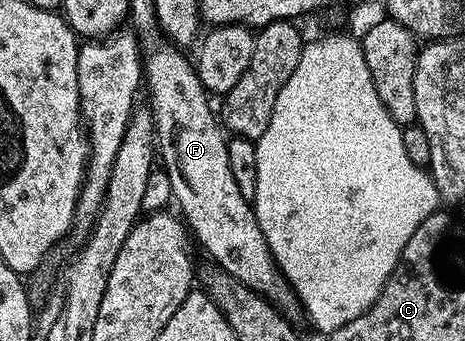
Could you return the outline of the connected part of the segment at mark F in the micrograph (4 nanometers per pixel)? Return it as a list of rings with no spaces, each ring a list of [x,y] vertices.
[[[166,38],[151,39],[145,43],[145,58],[142,60],[145,76],[145,91],[151,94],[151,115],[157,140],[157,155],[163,163],[172,187],[174,202],[179,202],[183,210],[182,218],[186,226],[199,238],[199,243],[212,255],[214,266],[228,271],[237,281],[244,283],[265,299],[270,299],[279,309],[286,303],[295,303],[297,296],[292,290],[286,276],[276,263],[269,245],[265,241],[265,233],[261,233],[261,225],[255,216],[252,200],[241,197],[241,189],[237,189],[237,181],[233,181],[233,169],[229,169],[229,153],[227,152],[228,136],[221,126],[220,120],[211,112],[212,100],[209,93],[201,85],[199,74],[195,72],[194,62],[187,59],[186,50],[180,49],[174,42]]]

